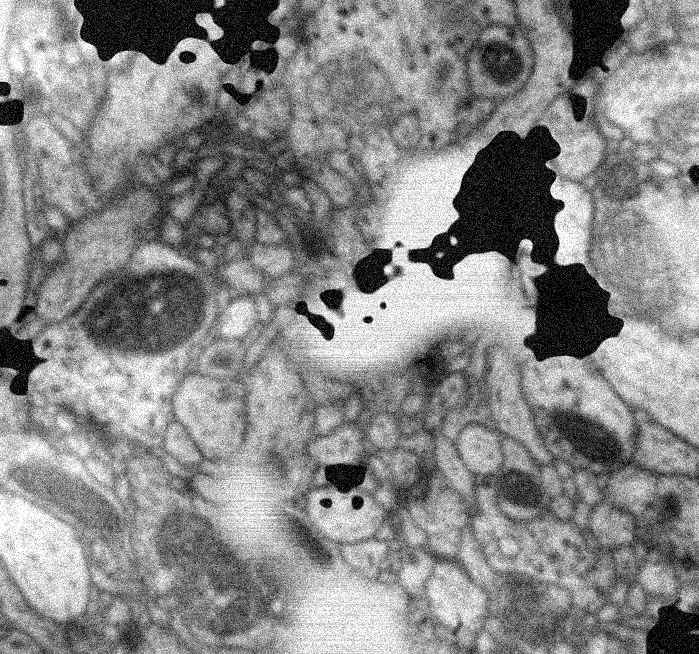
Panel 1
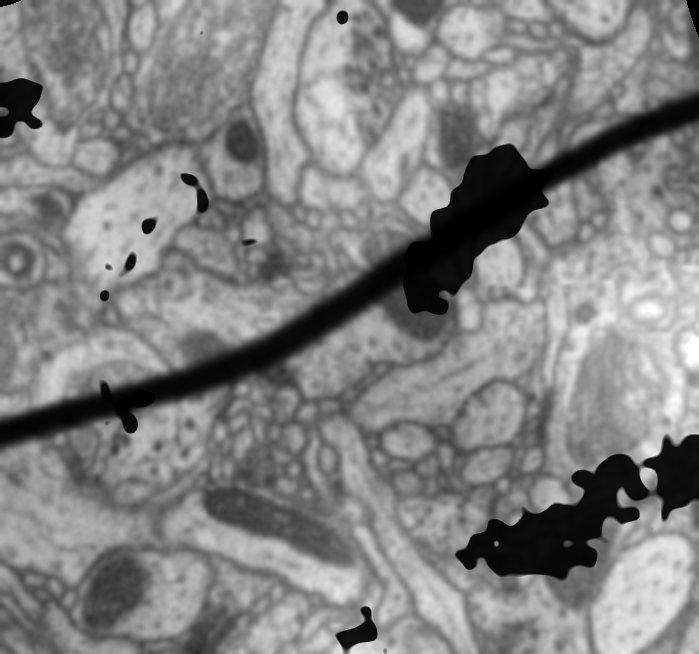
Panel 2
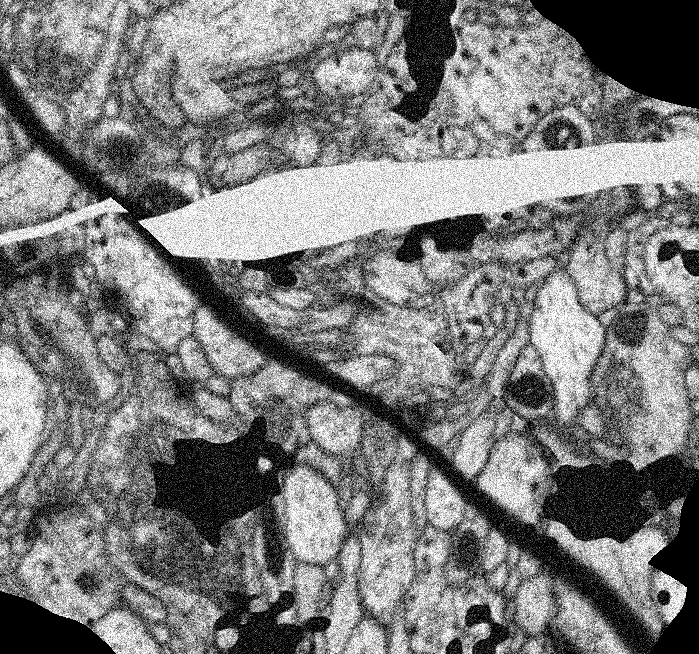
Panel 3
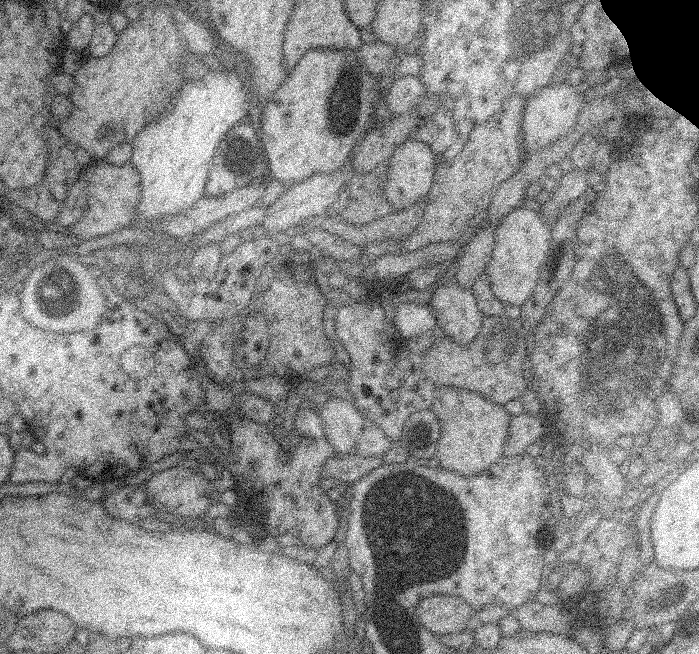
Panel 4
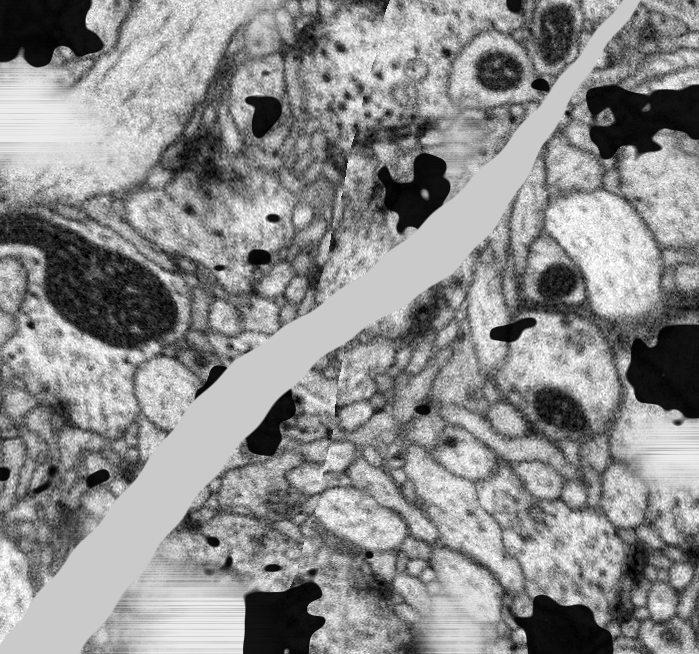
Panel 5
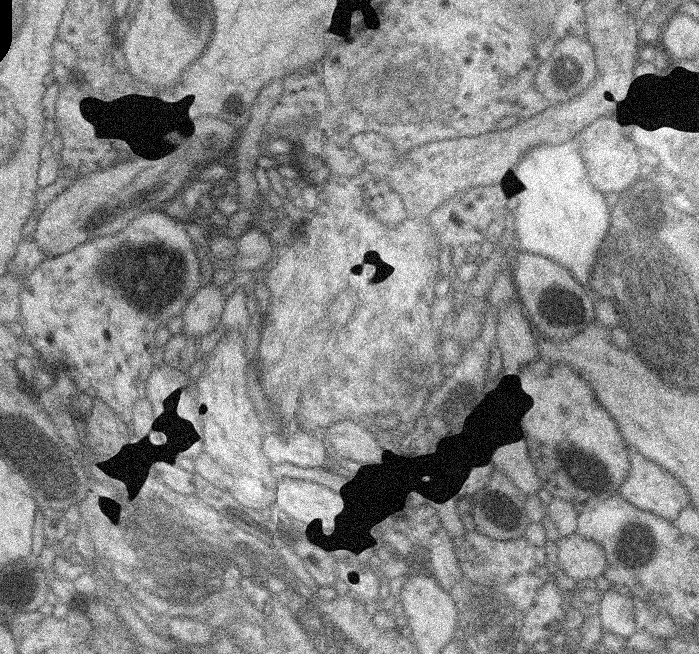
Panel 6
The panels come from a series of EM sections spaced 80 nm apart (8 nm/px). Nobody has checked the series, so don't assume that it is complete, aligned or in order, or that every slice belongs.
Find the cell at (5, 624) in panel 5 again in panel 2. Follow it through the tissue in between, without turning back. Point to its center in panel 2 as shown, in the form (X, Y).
(648, 586)

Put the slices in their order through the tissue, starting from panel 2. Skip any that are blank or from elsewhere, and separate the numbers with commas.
2, 6, 1, 3, 4, 5

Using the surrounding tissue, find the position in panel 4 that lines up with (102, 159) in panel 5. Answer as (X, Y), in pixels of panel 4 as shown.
(291, 592)

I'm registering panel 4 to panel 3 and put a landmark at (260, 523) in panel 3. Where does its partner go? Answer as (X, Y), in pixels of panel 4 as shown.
(557, 285)

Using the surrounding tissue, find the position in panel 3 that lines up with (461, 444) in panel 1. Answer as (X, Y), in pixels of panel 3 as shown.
(436, 489)

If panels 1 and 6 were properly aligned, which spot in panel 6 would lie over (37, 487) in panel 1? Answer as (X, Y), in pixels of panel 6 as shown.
(6, 445)

